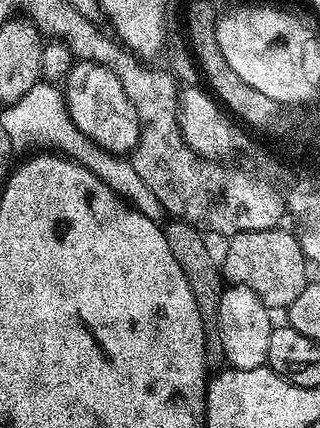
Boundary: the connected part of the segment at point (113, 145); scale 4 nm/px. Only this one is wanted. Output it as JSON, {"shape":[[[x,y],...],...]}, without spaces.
{"shape":[[[76,61],[63,83],[64,100],[74,124],[91,141],[115,155],[128,155],[139,144],[141,126],[124,84],[104,64]]]}

